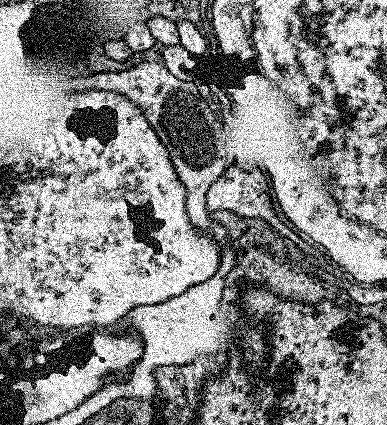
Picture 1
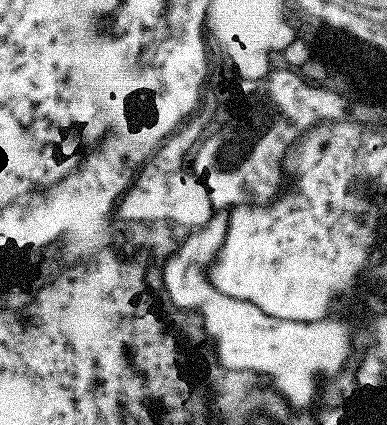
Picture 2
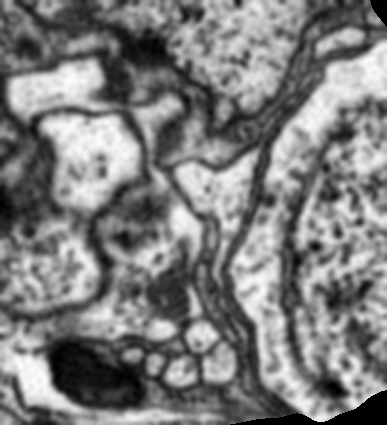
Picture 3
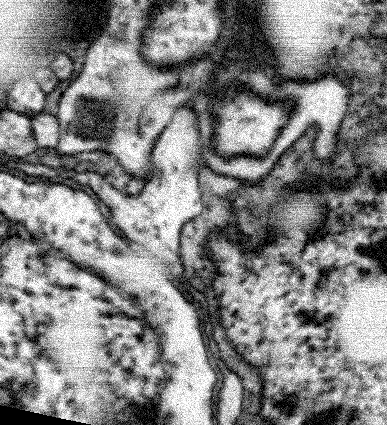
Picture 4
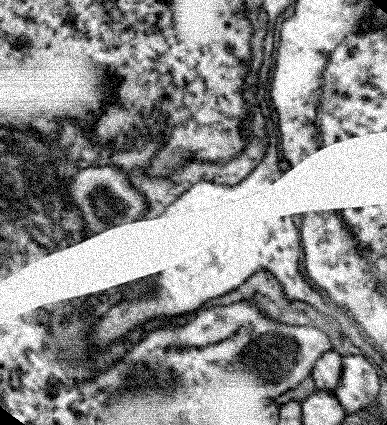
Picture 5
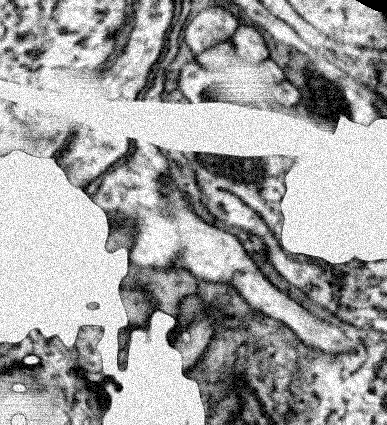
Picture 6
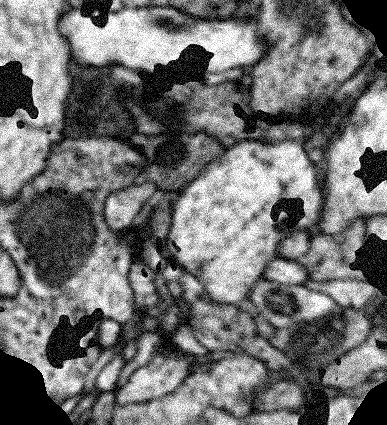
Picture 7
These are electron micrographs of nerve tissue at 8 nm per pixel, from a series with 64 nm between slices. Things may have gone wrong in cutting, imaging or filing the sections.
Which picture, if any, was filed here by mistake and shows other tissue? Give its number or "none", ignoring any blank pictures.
7

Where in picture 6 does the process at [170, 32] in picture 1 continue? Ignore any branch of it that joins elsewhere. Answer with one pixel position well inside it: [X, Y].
[249, 45]

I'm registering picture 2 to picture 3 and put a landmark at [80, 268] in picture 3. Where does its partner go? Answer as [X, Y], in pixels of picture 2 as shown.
[333, 163]

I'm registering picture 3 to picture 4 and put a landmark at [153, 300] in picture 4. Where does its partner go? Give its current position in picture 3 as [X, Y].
[296, 165]

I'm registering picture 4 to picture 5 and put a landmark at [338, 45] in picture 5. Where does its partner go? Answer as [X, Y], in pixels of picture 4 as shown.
[162, 376]

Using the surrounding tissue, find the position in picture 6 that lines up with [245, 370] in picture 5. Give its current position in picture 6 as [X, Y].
[249, 171]

